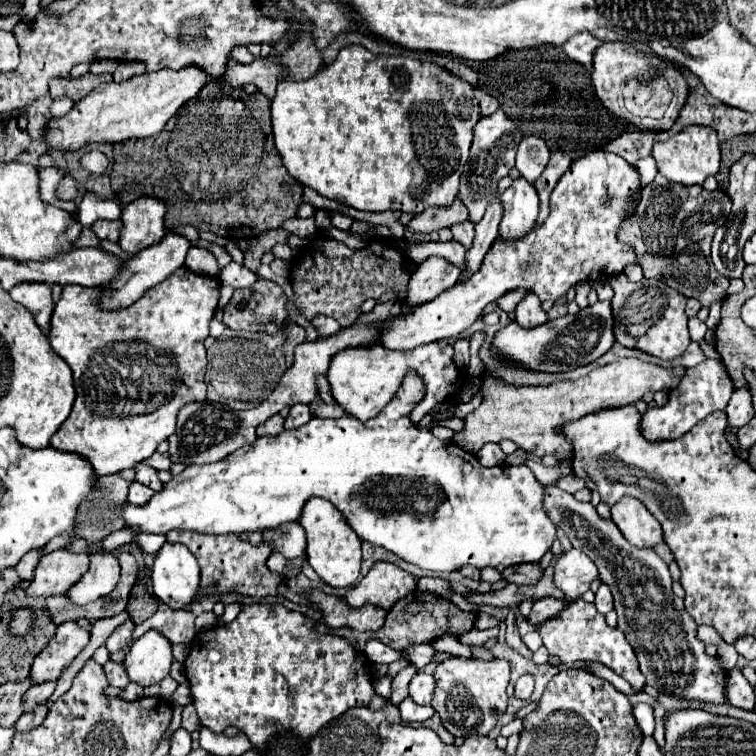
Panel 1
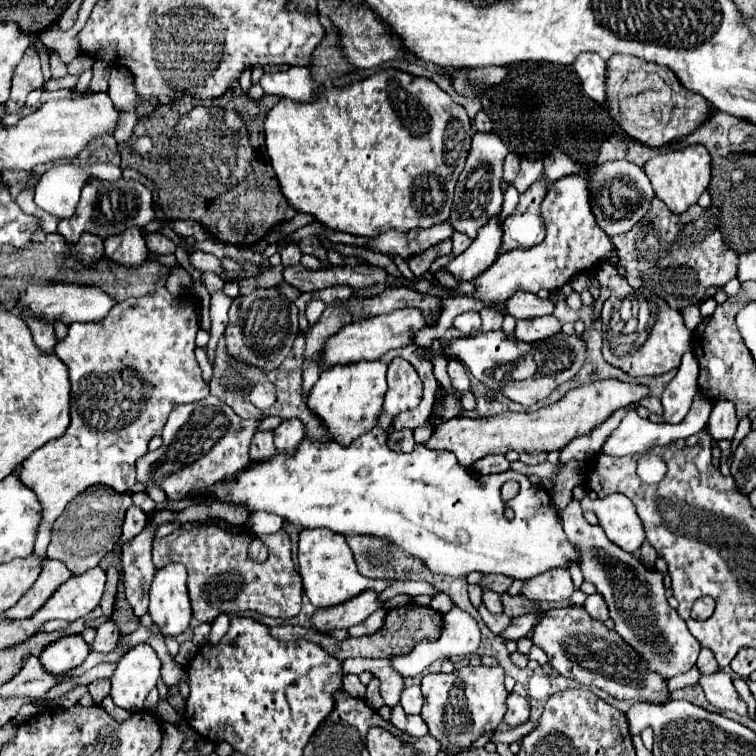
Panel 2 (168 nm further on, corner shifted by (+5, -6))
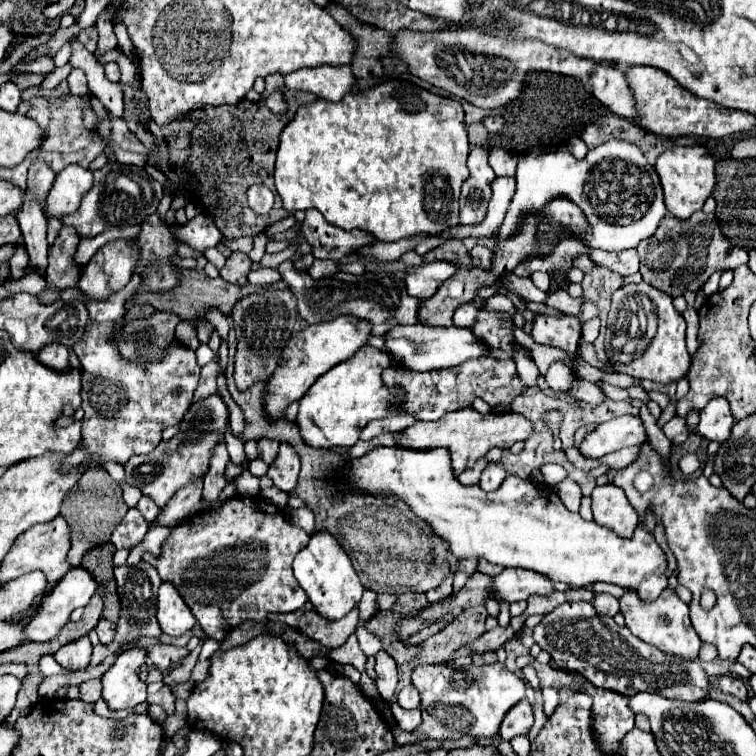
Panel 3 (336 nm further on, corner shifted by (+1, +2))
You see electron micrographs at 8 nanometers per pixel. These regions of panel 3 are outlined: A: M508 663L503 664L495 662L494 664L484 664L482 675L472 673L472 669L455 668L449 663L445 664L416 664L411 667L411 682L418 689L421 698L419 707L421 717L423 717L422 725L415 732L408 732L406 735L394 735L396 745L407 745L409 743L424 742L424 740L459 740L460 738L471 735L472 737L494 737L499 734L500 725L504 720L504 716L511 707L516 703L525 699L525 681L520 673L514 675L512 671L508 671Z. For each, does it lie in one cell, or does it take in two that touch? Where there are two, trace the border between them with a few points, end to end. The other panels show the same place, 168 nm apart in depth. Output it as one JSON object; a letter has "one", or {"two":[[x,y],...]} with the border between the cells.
{"A":"one"}

